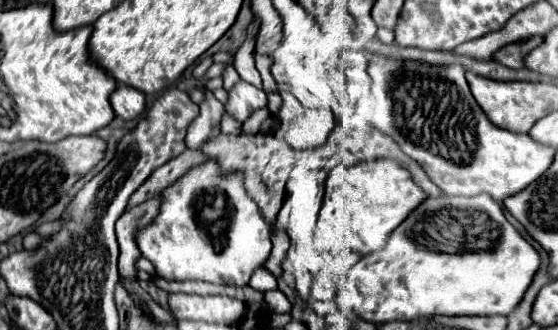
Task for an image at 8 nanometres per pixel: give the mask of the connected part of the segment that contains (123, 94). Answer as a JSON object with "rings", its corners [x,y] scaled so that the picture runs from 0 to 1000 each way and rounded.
{"rings":[[[219,255],[201,279],[197,309],[201,309],[201,327],[204,327],[208,352],[219,358],[219,364],[240,364],[262,327],[258,285],[251,273],[240,273],[240,267],[219,261]]]}

